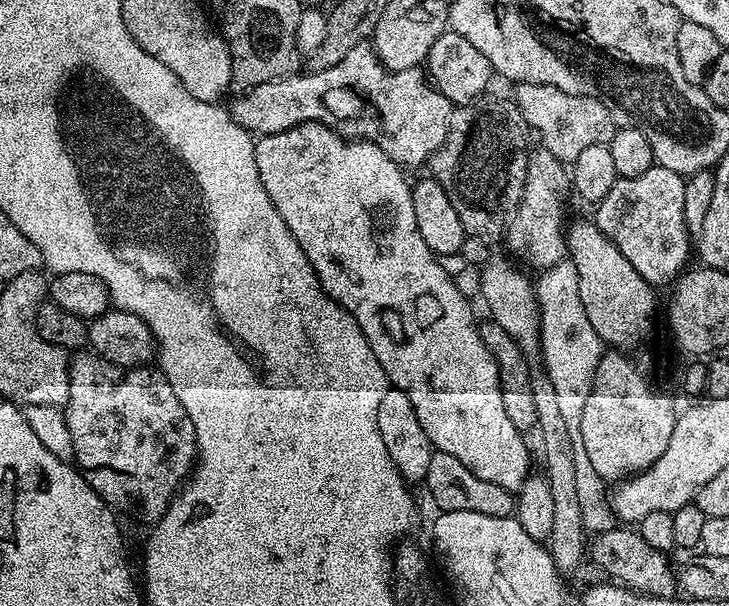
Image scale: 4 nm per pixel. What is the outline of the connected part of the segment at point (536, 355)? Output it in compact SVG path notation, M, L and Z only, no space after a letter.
M489 259L479 269L480 292L488 303L487 315L495 320L501 333L513 340L518 350L528 361L528 377L530 392L534 394L534 410L536 411L536 428L540 432L540 444L544 447L544 468L542 474L550 482L550 494L554 494L554 526L546 541L548 553L554 558L554 566L561 577L569 578L586 560L586 549L590 544L590 536L584 526L582 506L578 503L578 489L574 479L574 445L570 443L570 430L558 406L558 397L554 386L546 374L540 354L540 303L536 301L536 290L533 281L527 280L521 269L511 259Z

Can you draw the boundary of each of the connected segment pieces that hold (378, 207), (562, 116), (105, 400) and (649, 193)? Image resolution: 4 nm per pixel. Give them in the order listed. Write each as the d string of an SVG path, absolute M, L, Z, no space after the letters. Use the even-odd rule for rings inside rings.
M311 120L305 124L294 126L285 132L261 136L256 140L256 161L258 162L258 174L262 178L262 186L266 186L266 194L270 194L270 202L282 214L286 226L290 226L290 234L302 246L306 258L311 262L316 276L320 279L320 287L324 293L341 304L353 318L358 322L366 342L370 342L370 350L374 350L374 358L382 366L391 387L402 390L406 398L410 398L410 406L414 406L414 414L418 414L422 422L422 430L430 438L433 449L442 454L450 454L470 470L470 474L478 474L478 478L486 478L486 482L494 482L498 486L509 490L519 490L525 480L530 475L528 467L532 464L532 456L528 453L528 444L525 437L510 422L506 416L506 406L502 402L502 390L500 389L500 371L490 354L490 350L480 337L480 329L474 323L472 325L472 308L468 305L466 297L460 293L458 285L452 281L452 276L443 268L441 261L435 252L422 242L422 234L418 234L418 222L414 222L410 217L414 214L414 202L412 201L412 184L407 180L405 169L394 163L387 154L383 152L376 144L369 140L354 140L345 138L333 128L327 128L326 125ZM360 216L364 216L364 232L360 232ZM380 216L388 216L381 224L376 224Z
M524 83L515 87L514 103L529 129L538 132L545 151L565 164L576 161L587 147L607 145L613 140L618 125L610 114L608 105L593 96L566 94L549 84Z
M84 354L73 355L68 365L70 394L68 395L67 402L62 406L64 417L66 418L66 426L70 428L70 442L74 442L74 450L76 451L74 457L75 467L82 473L85 482L113 509L132 508L137 504L140 507L142 519L149 520L149 522L158 521L168 512L168 507L172 505L172 497L180 491L196 463L196 431L194 430L194 422L190 418L190 414L186 414L182 402L178 402L178 394L174 394L170 382L164 377L159 367L141 366L123 369L117 366L117 364L106 362L95 354L87 354L88 356L80 355Z
M654 166L646 170L646 174L638 174L638 178L617 179L615 186L602 198L599 204L595 205L594 223L598 230L604 232L618 250L622 250L622 255L626 257L626 262L646 278L646 282L653 286L659 284L671 285L685 271L688 263L688 239L690 233L686 222L686 190L684 189L685 177L674 174L674 170Z

